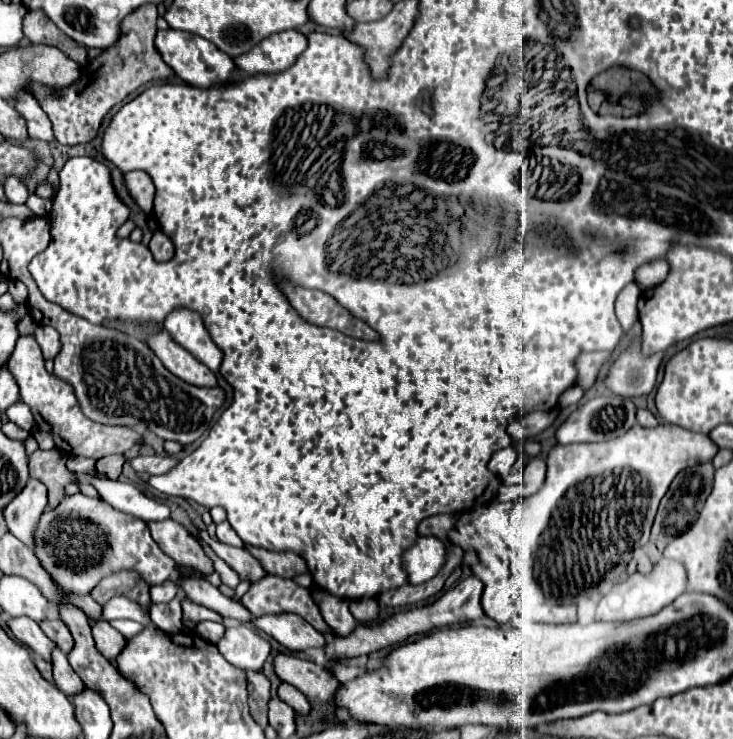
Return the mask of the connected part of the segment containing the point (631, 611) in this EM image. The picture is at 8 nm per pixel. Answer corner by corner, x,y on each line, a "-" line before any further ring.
661,559
651,573
641,575
633,573
625,583
615,585
597,605
595,621
629,621
637,617
647,617
657,611
661,611
665,605
673,603
681,593
687,591
687,573
683,565
677,565
677,561
665,561

